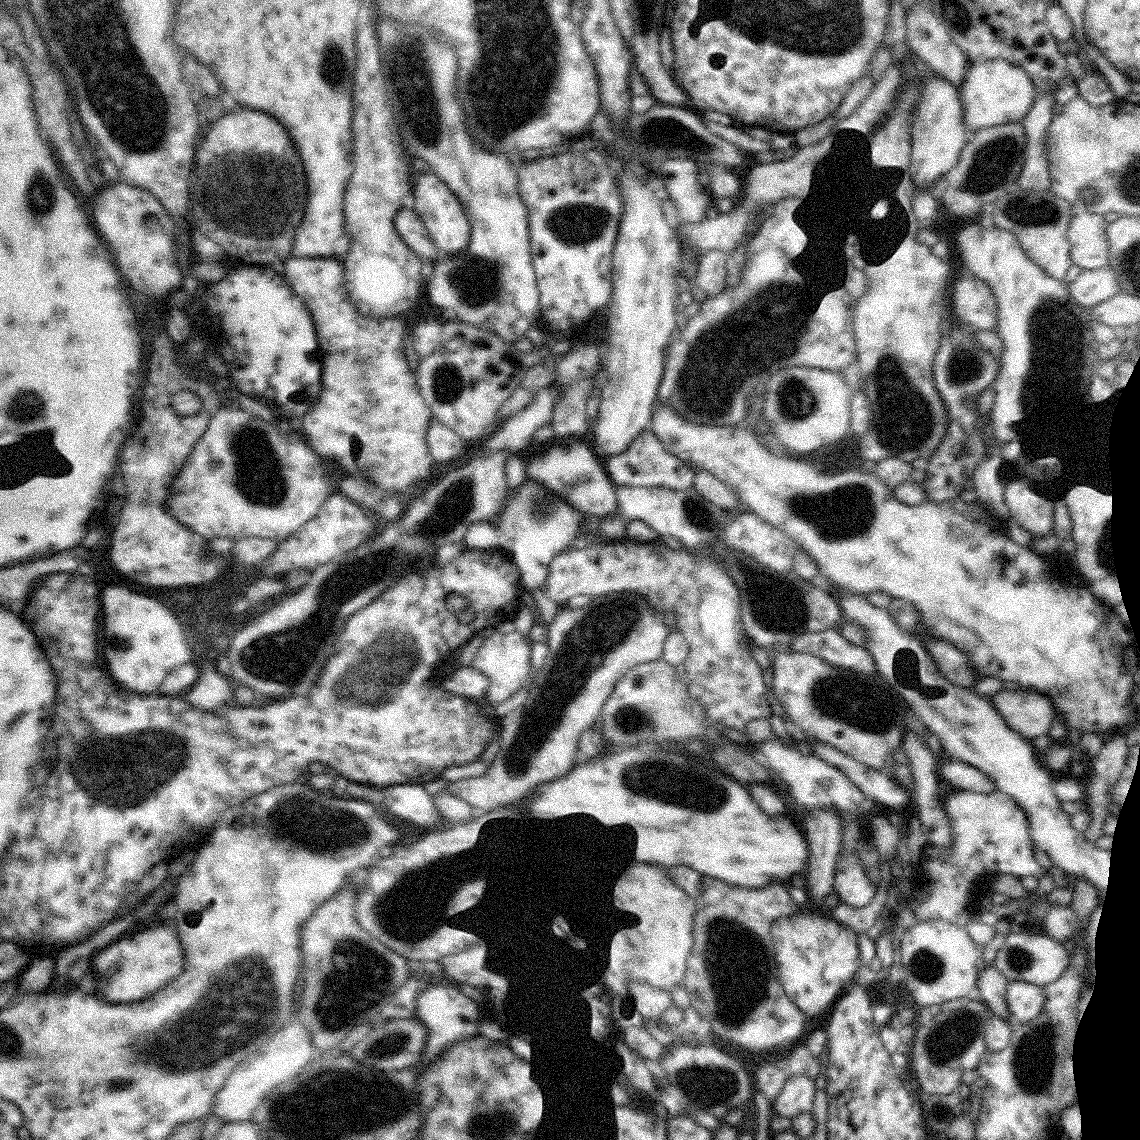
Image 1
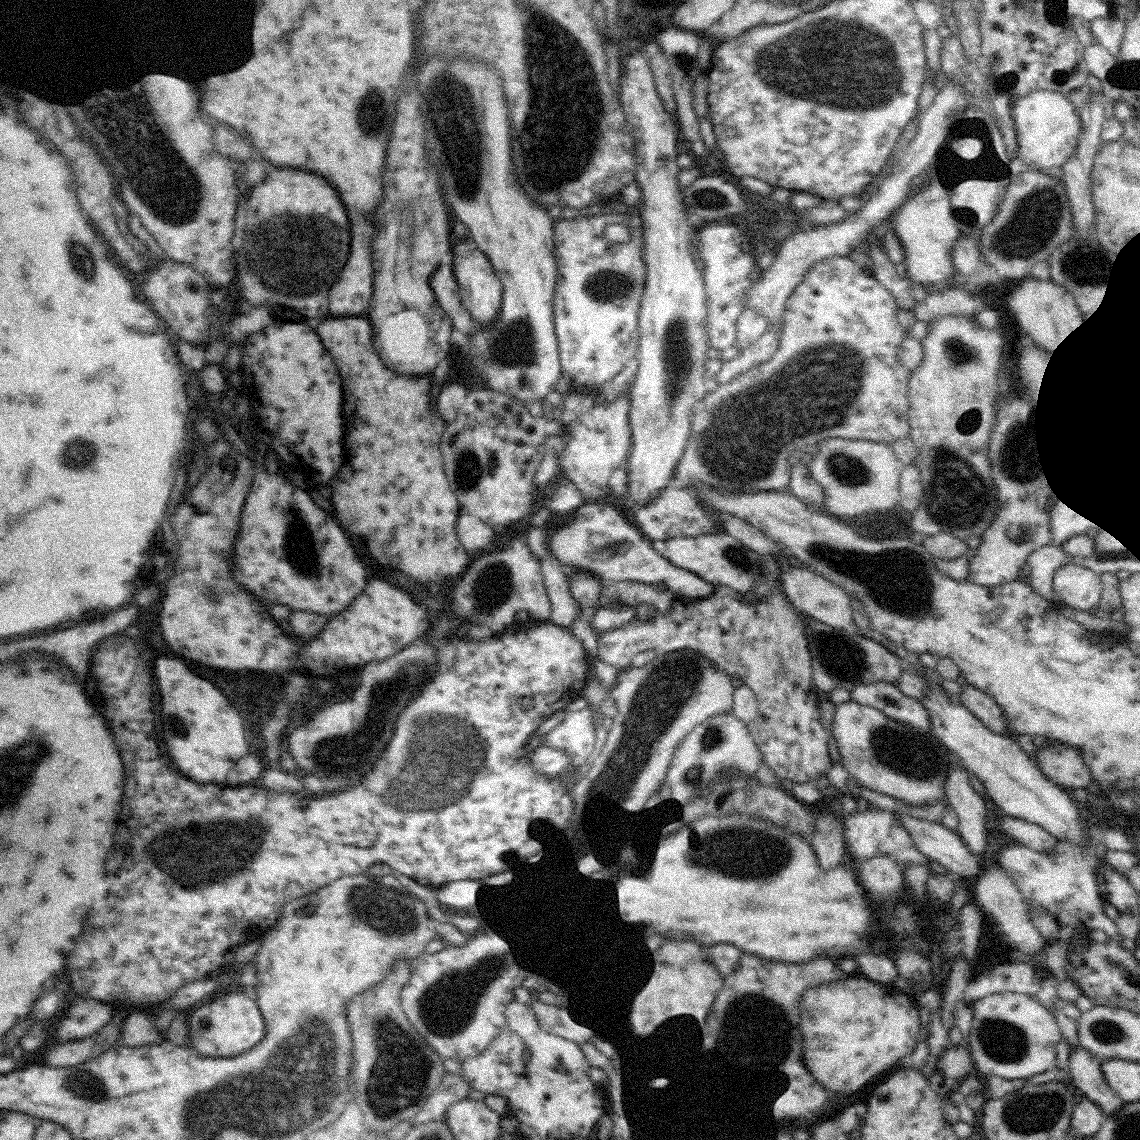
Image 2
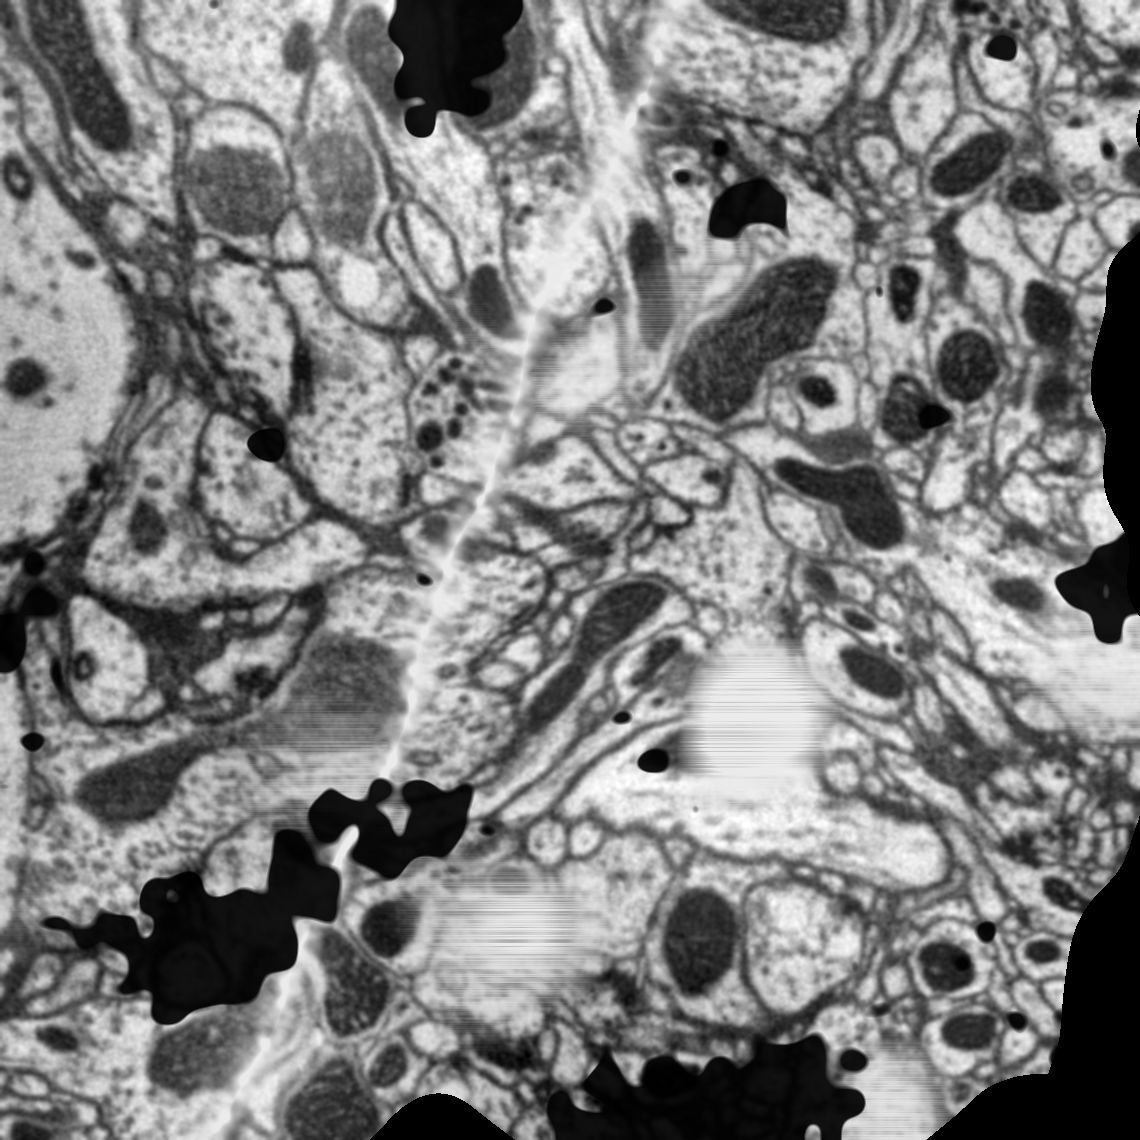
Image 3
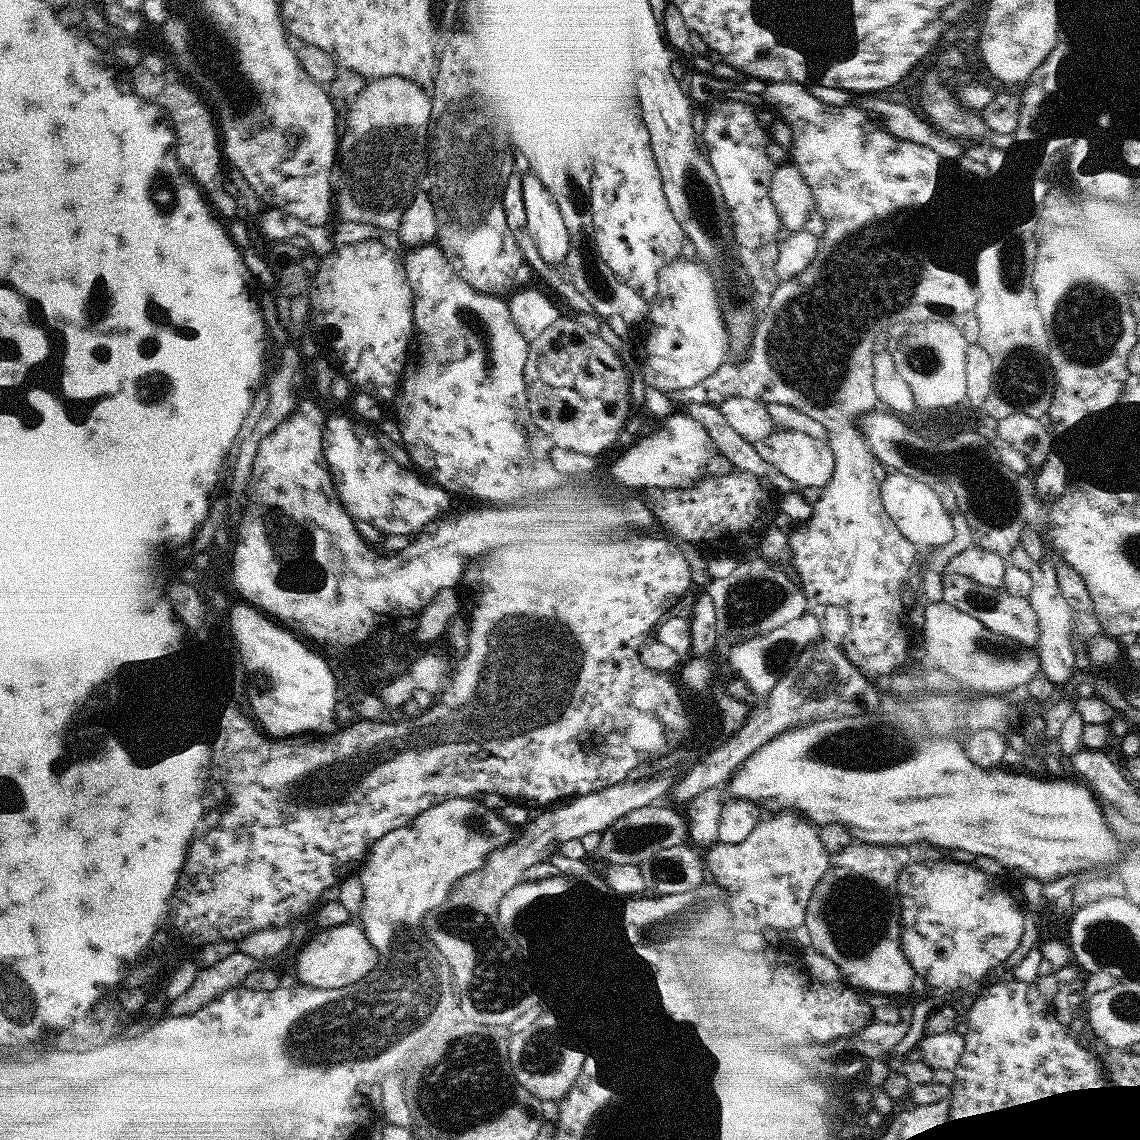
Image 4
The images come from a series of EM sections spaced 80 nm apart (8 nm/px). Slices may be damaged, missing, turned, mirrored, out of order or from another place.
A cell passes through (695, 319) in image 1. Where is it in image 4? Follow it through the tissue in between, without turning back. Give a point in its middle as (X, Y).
(893, 257)

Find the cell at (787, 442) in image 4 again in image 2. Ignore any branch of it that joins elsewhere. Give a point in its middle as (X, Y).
(723, 560)

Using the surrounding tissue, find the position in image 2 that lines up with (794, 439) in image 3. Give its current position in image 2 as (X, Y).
(819, 516)

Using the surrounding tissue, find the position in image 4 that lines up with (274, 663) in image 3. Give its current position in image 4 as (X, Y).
(464, 661)

